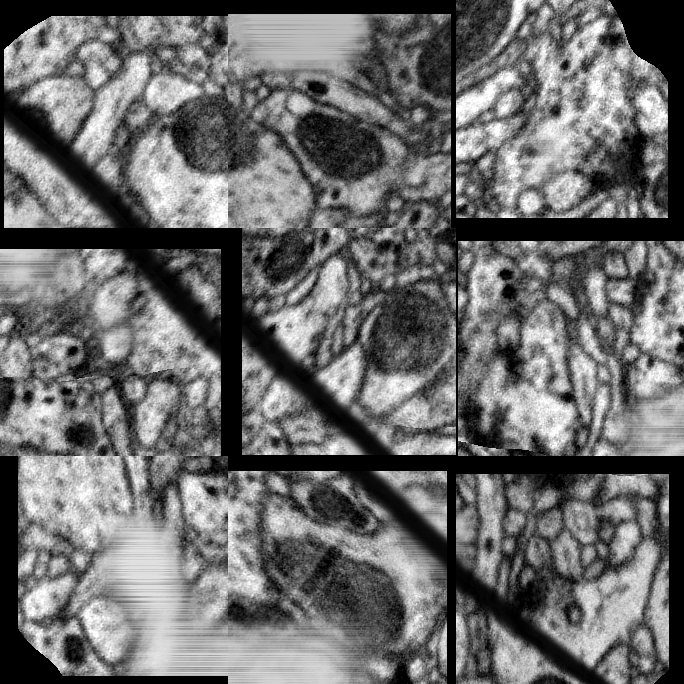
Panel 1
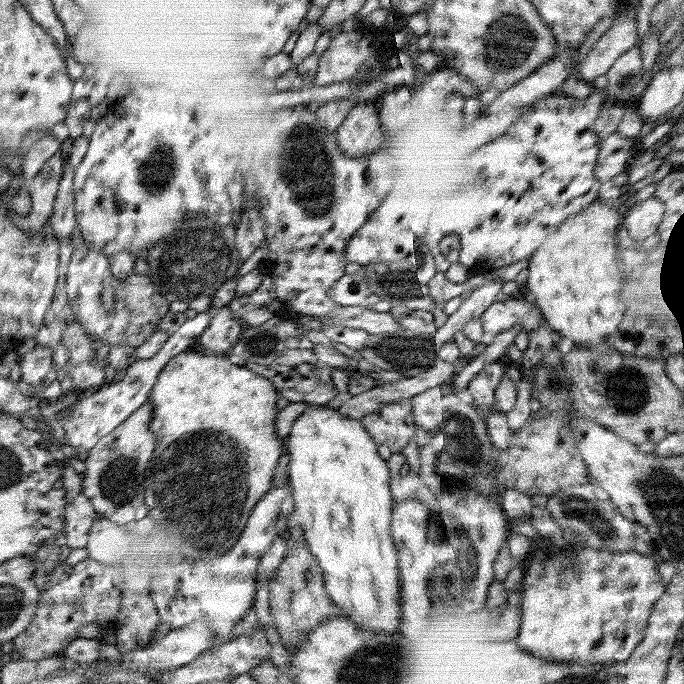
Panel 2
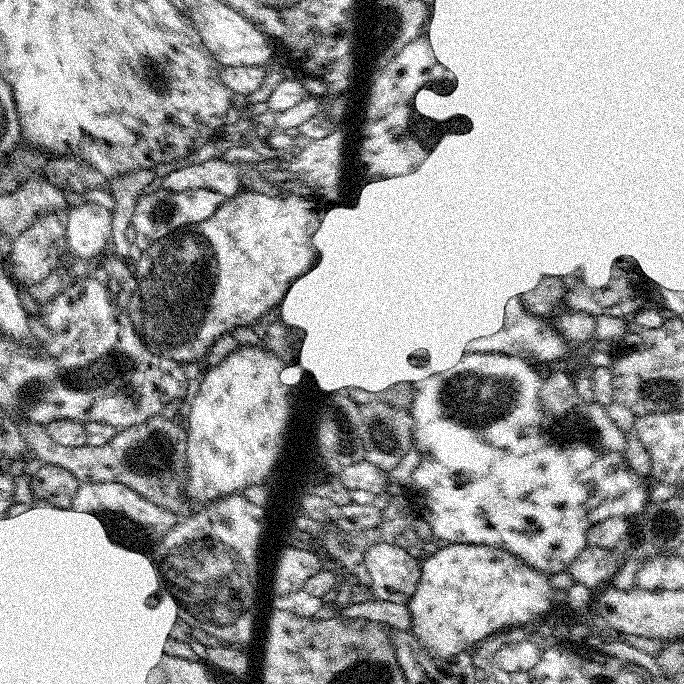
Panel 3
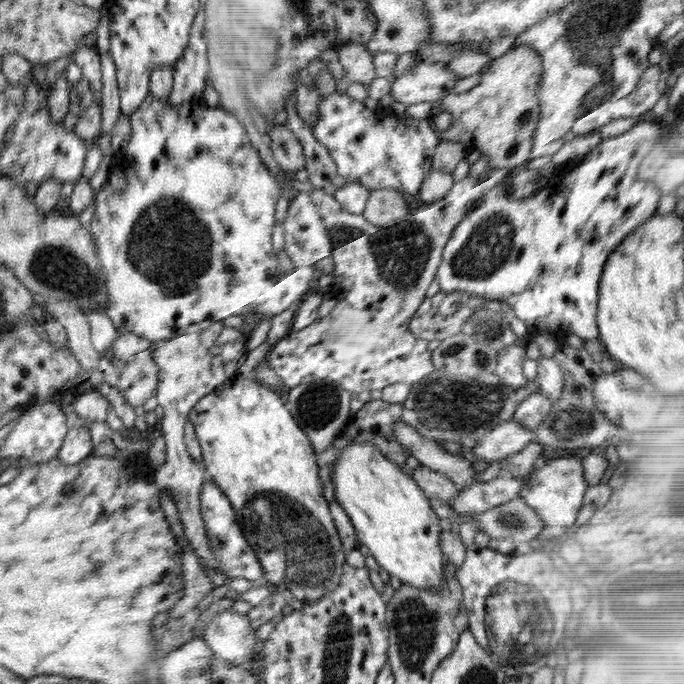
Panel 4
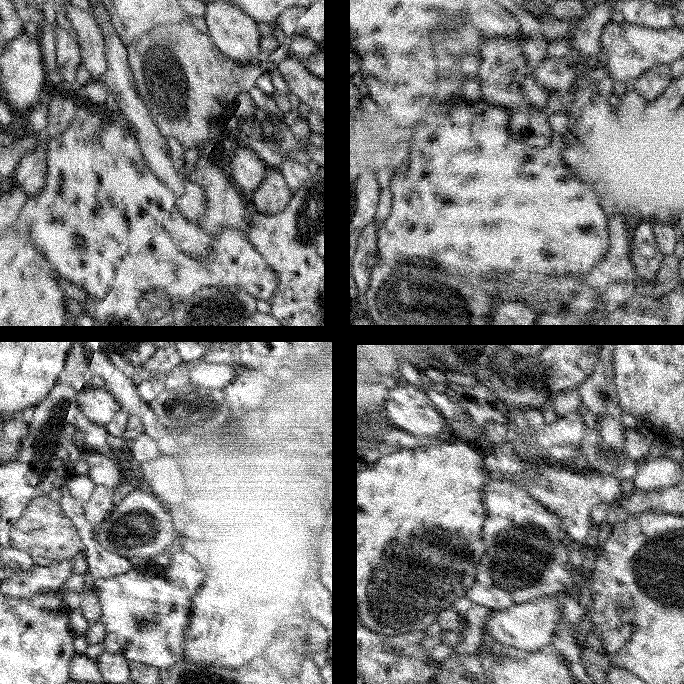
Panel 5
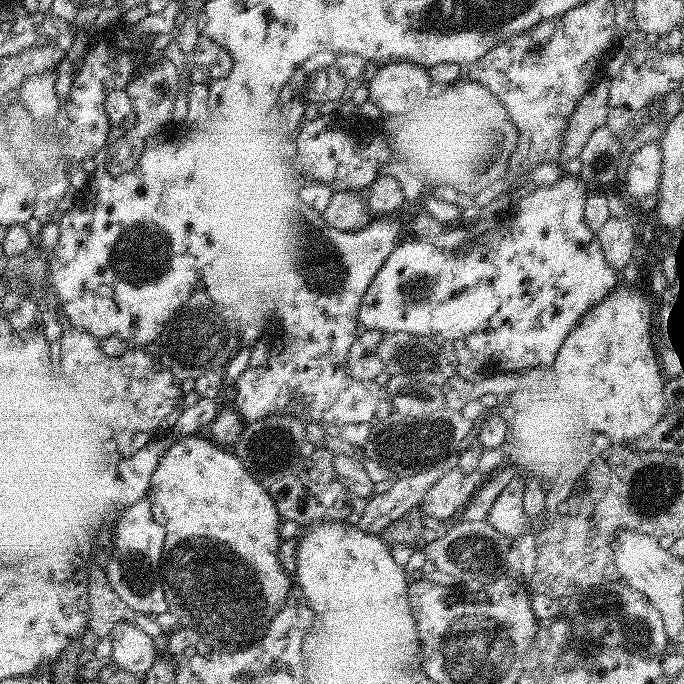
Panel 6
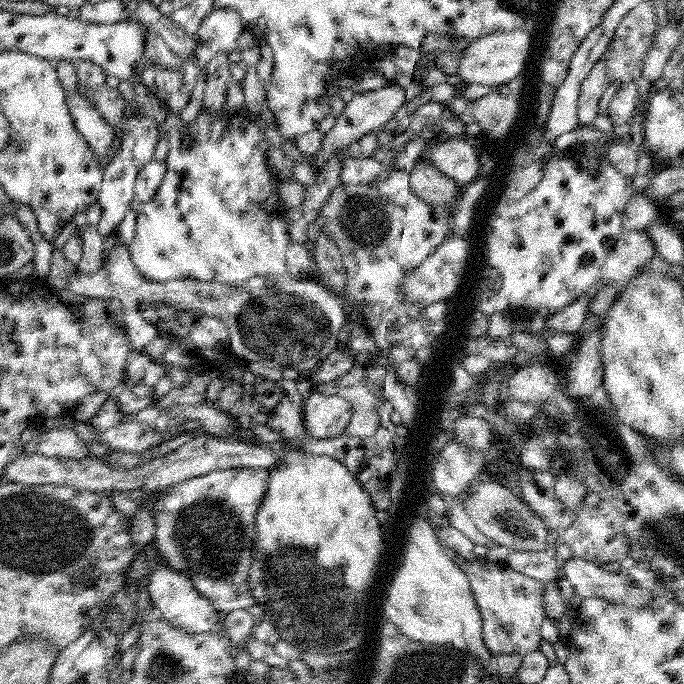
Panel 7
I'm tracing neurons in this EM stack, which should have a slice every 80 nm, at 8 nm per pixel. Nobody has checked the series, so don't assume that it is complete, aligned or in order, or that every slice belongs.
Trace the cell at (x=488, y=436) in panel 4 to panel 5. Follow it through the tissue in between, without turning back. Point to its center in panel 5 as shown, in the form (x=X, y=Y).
(x=165, y=476)

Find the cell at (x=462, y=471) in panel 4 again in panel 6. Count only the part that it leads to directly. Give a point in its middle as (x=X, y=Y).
(x=351, y=472)

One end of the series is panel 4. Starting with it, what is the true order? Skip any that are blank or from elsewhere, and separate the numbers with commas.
4, 3, 6, 2, 5, 7, 1

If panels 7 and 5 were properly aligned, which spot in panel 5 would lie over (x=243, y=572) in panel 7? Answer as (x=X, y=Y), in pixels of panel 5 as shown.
(x=479, y=570)

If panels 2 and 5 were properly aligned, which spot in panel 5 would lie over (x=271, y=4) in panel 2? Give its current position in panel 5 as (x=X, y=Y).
(x=399, y=62)

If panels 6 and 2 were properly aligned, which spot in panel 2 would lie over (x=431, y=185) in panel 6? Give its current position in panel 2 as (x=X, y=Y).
(x=446, y=64)

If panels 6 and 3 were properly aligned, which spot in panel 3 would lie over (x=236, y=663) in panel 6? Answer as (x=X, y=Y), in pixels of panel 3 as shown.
(x=121, y=345)

